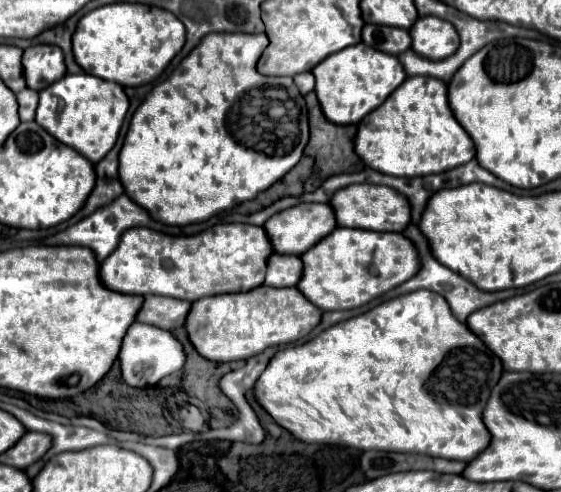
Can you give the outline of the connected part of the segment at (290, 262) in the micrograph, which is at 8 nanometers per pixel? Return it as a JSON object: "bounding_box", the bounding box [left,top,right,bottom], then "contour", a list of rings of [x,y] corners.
{"bounding_box":[264,255,302,287],"contour":[[[278,255],[268,259],[268,273],[264,285],[270,287],[290,287],[302,277],[302,259],[298,255]]]}

